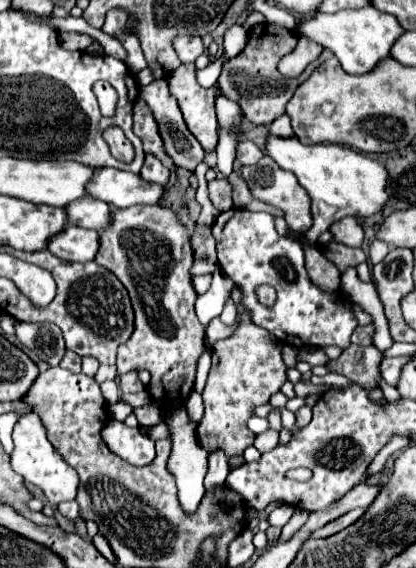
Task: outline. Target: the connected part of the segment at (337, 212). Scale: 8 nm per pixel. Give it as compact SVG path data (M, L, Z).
M269 134L265 138L265 152L271 156L279 168L289 170L297 176L299 184L311 196L313 226L305 234L309 246L315 246L319 236L335 222L345 216L371 216L387 204L389 194L385 192L387 172L385 168L365 154L359 154L347 146L339 144L303 144L297 136L281 138Z

